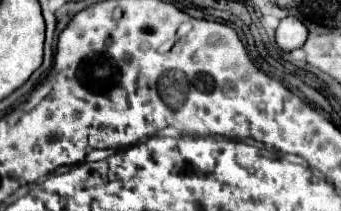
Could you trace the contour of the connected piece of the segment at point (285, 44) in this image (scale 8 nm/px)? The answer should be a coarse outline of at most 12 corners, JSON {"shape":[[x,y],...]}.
{"shape":[[283,18],[277,32],[279,48],[291,52],[305,44],[307,32],[299,18]]}

